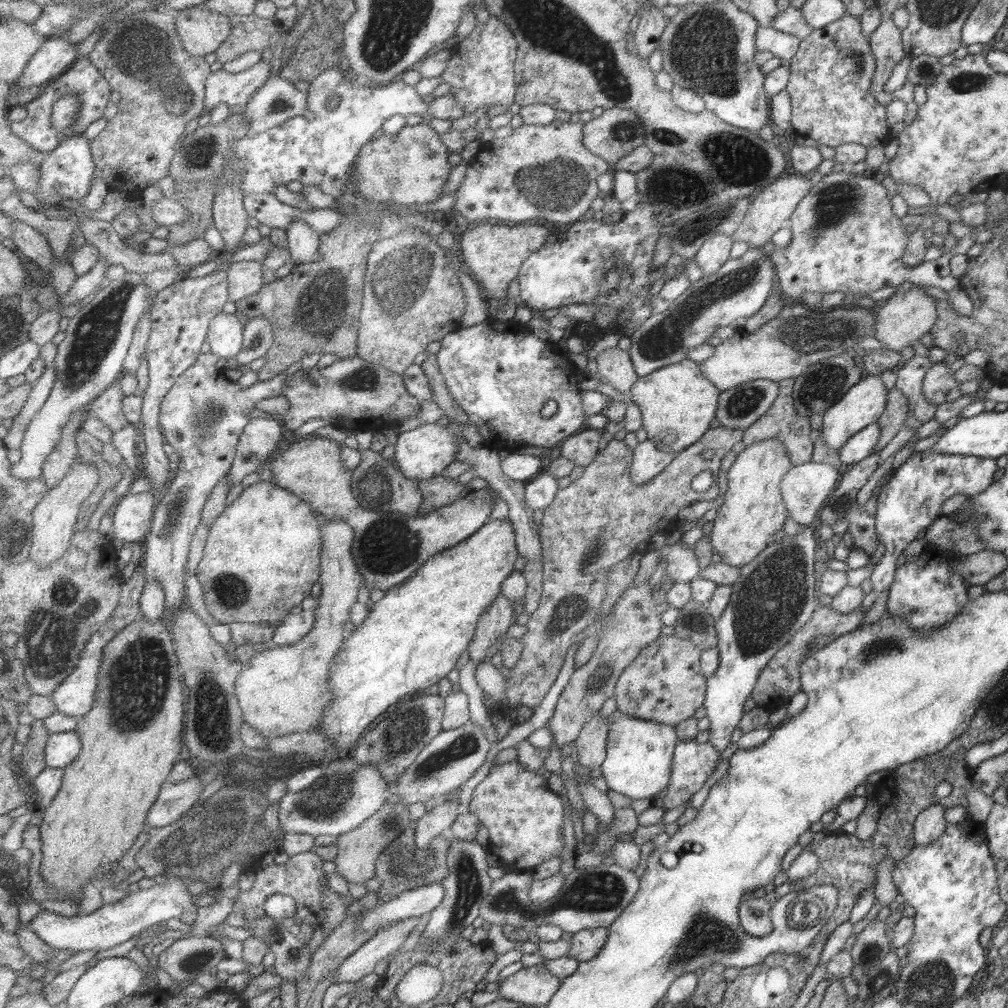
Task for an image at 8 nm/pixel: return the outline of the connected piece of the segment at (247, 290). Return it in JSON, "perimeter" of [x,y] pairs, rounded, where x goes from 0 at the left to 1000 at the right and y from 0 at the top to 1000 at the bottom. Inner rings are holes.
{"perimeter":[[[244,258],[232,261],[227,274],[227,299],[234,301],[247,294],[256,292],[264,285],[262,278],[262,262],[255,259]]]}

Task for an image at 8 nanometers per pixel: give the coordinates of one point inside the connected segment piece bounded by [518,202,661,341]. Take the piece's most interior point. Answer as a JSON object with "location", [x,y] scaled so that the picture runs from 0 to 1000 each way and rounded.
{"location":[597,263]}

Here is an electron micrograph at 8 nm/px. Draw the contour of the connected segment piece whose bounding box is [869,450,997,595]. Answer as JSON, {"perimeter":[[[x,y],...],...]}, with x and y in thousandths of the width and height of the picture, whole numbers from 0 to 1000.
{"perimeter":[[[930,446],[906,447],[892,463],[887,465],[880,480],[873,484],[869,498],[868,530],[871,538],[877,542],[877,549],[866,561],[866,566],[862,570],[863,586],[871,590],[881,583],[888,569],[890,553],[899,540],[909,534],[910,528],[918,526],[924,517],[934,512],[934,500],[938,494],[945,490],[964,493],[975,488],[985,479],[988,465],[985,454],[938,450]]]}

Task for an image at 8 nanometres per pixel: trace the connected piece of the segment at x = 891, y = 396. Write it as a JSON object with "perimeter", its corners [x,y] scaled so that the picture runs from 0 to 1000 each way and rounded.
{"perimeter":[[[885,384],[880,386],[880,399],[878,405],[869,418],[873,433],[864,449],[871,449],[886,433],[892,429],[894,423],[897,423],[898,415],[900,415],[903,407],[900,405],[900,394],[890,386]]]}

